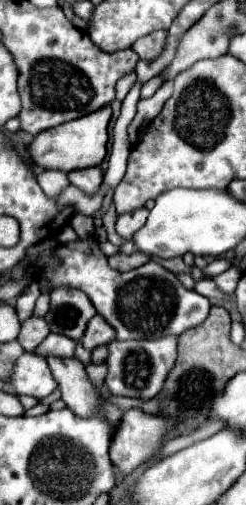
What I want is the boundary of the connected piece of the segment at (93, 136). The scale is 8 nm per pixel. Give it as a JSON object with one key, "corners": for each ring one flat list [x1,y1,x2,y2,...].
{"corners":[[111,105,101,107,93,115,85,115,85,119,73,119,73,123,65,123,65,127,53,127,53,131,41,131,35,141,29,145,29,153,33,161,43,169,59,169,59,171,75,171,93,165,101,165,107,155,107,127,111,121]]}

